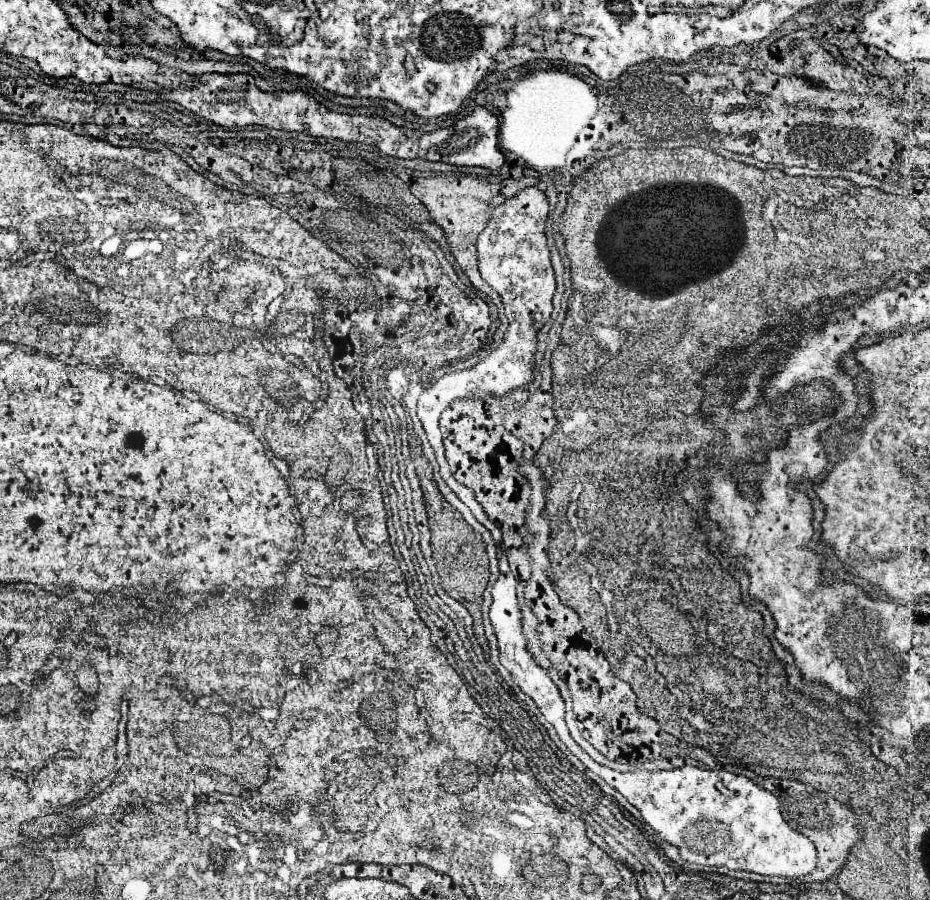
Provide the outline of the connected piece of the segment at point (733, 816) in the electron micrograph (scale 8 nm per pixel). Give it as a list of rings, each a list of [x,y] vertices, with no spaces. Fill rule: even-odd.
[[[585,751],[579,755],[579,761],[605,779],[611,787],[615,787],[631,805],[635,805],[643,819],[655,829],[655,833],[675,845],[687,863],[719,865],[737,871],[793,879],[803,877],[815,869],[817,851],[813,841],[787,825],[779,811],[779,801],[773,793],[765,791],[743,775],[699,767],[619,773],[599,765]],[[695,819],[715,819],[711,825],[727,835],[727,847],[723,847],[723,851],[715,851],[715,855],[695,855],[695,851],[687,851],[687,847],[683,847],[683,827],[689,827],[695,823]]]

